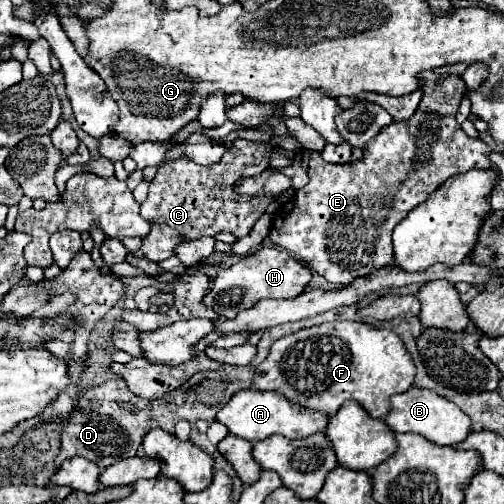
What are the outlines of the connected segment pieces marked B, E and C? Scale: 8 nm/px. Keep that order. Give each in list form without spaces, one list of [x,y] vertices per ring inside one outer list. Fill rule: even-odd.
[[[413,386],[403,394],[391,396],[391,406],[393,408],[385,418],[385,422],[393,432],[415,432],[439,446],[455,446],[469,436],[471,430],[469,416],[459,406],[455,406],[453,402],[449,402],[447,398],[439,396],[433,390]]]
[[[421,72],[419,90],[423,92],[421,104],[415,110],[413,118],[399,124],[393,122],[367,148],[363,150],[363,158],[347,168],[339,164],[329,164],[321,158],[319,152],[311,152],[309,158],[309,184],[297,190],[295,198],[285,202],[273,216],[273,226],[269,238],[273,244],[291,252],[295,260],[309,264],[313,272],[323,276],[327,282],[335,286],[347,286],[355,278],[369,274],[371,270],[383,268],[393,262],[393,246],[391,234],[393,228],[419,204],[423,204],[431,192],[435,192],[447,178],[455,174],[469,172],[473,168],[495,168],[489,162],[489,146],[479,138],[469,138],[455,120],[461,98],[465,96],[465,82],[457,76],[439,76],[435,72]]]
[[[237,140],[225,152],[219,164],[197,166],[187,158],[169,162],[159,168],[157,176],[149,184],[149,196],[141,204],[143,216],[151,222],[151,232],[143,240],[141,250],[153,262],[161,262],[173,256],[173,248],[181,242],[197,240],[201,236],[215,236],[219,232],[231,232],[237,238],[247,236],[271,200],[255,200],[249,196],[239,196],[233,190],[237,178],[249,176],[249,152],[251,142]]]

